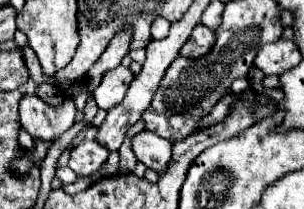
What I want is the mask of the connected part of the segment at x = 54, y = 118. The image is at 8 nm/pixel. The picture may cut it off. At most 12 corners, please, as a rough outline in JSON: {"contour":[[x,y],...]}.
{"contour":[[35,93],[19,101],[19,123],[53,141],[75,123],[75,103],[51,107]]}

